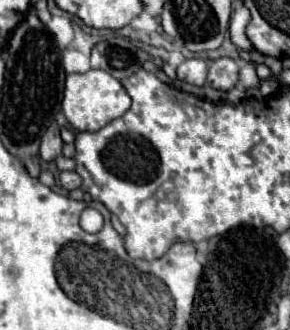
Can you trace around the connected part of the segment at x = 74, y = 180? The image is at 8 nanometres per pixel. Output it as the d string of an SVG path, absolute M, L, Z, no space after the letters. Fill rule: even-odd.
M61 172L59 180L65 190L75 190L81 186L81 176L77 172Z

